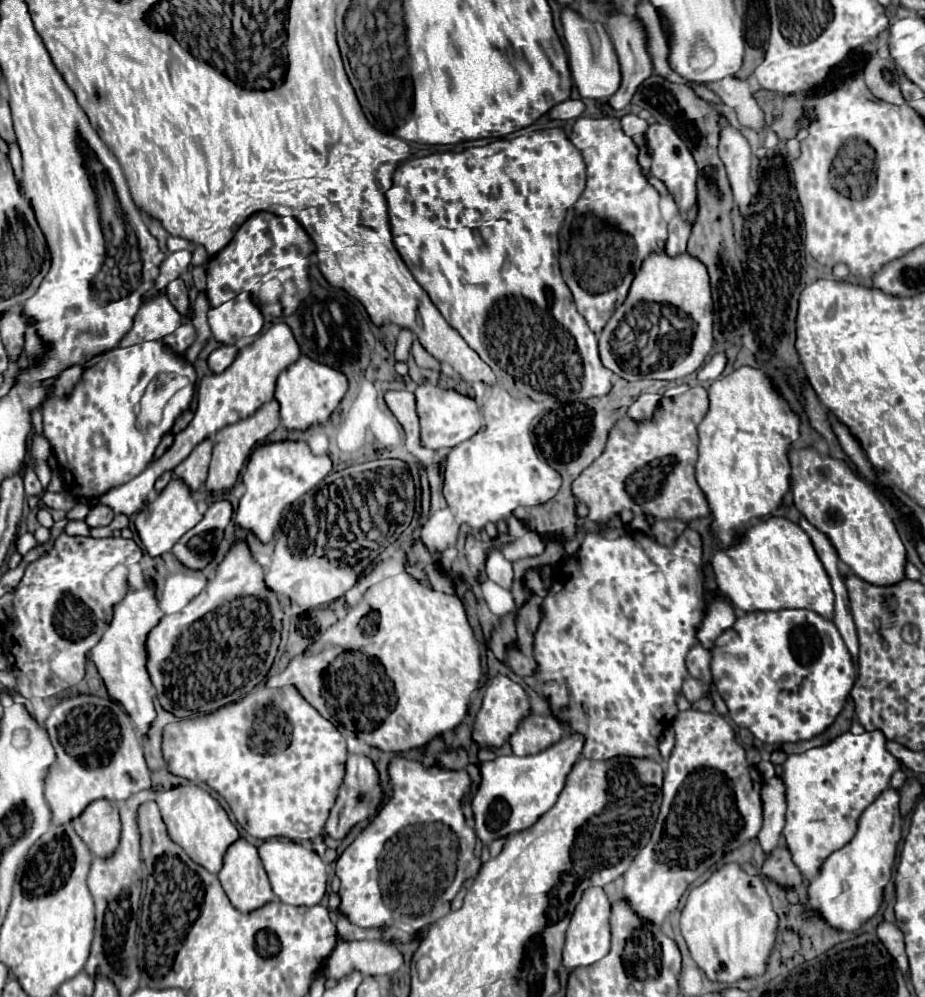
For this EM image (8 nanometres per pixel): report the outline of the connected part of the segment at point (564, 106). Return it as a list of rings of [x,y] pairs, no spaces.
[[[565,100],[549,110],[549,120],[573,120],[583,114],[585,106],[581,100]]]

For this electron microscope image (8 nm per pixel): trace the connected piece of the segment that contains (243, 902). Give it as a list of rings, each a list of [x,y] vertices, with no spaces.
[[[239,838],[237,842],[233,842],[229,846],[229,852],[225,854],[225,864],[219,872],[219,880],[221,880],[221,886],[227,894],[227,898],[231,900],[231,904],[243,914],[251,914],[275,900],[275,894],[273,894],[267,874],[263,870],[261,858],[257,856],[257,848],[249,842],[245,842],[243,838]]]

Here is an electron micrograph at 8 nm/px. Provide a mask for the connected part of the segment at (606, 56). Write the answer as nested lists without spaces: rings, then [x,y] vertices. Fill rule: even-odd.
[[[565,8],[561,14],[563,39],[568,55],[571,76],[583,98],[609,98],[619,90],[621,71],[608,30],[601,22],[589,22],[575,10]]]

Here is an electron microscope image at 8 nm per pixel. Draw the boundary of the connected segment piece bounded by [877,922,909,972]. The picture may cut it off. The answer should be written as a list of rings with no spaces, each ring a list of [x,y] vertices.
[[[883,922],[877,928],[877,936],[883,942],[883,946],[889,950],[889,954],[895,958],[899,970],[901,972],[909,972],[907,954],[905,954],[905,942],[903,942],[901,930],[895,924],[891,924],[891,922]]]

